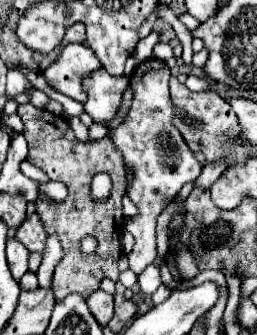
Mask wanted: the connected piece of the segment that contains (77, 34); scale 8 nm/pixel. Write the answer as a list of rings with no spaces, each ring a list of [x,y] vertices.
[[[74,24],[70,30],[66,30],[66,36],[64,36],[64,44],[68,42],[84,42],[86,40],[86,34],[84,34],[84,24]]]

